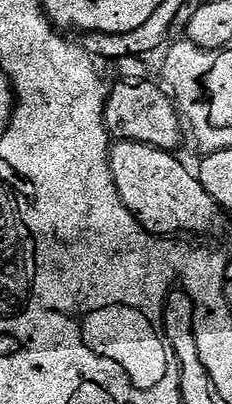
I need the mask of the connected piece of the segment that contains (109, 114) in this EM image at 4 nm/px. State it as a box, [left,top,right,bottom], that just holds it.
[102,79,184,151]

